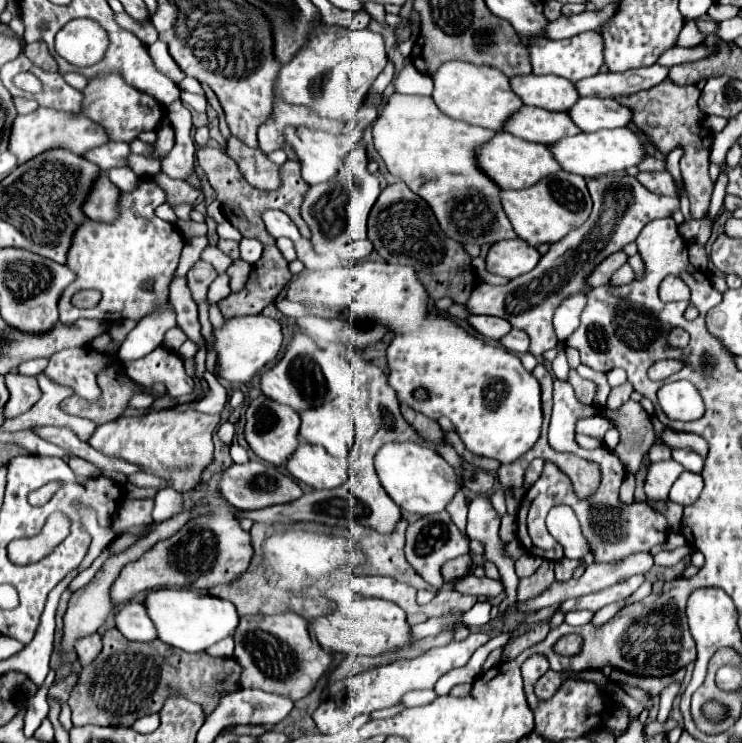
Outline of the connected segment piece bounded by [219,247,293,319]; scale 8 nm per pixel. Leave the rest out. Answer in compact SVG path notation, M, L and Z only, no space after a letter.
M265 247L263 257L253 267L255 273L249 275L245 287L219 301L219 309L225 319L261 313L293 277L287 263L275 263L275 247Z

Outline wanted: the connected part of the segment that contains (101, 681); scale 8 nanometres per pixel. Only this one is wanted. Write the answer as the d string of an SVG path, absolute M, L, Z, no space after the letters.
M117 629L103 633L101 653L81 669L69 695L73 725L113 725L131 727L139 717L159 713L165 697L177 691L181 697L195 701L209 715L221 695L239 687L241 667L235 659L217 659L207 653L185 653L155 639L149 643L127 641Z

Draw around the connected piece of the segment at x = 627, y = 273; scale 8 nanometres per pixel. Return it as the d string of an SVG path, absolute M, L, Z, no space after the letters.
M625 263L621 269L617 269L617 273L611 277L611 283L613 285L623 285L623 283L627 283L627 281L631 281L633 279L633 269Z

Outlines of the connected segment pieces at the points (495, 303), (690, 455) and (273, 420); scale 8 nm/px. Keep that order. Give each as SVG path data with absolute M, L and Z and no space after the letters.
M623 173L595 177L587 183L587 187L591 199L597 203L585 225L573 229L561 241L553 243L549 251L539 259L535 269L531 269L529 273L511 279L507 285L479 285L465 303L471 315L501 317L509 321L515 329L525 331L531 339L529 353L533 353L535 357L541 357L557 343L551 325L557 301L573 293L587 293L589 285L585 285L585 277L597 267L597 263L601 263L611 253L619 251L623 245L635 241L649 221L669 217L675 209L679 209L677 197L661 197L649 193L639 181L635 181L635 177Z
M689 447L673 449L673 459L677 463L681 463L691 473L701 473L701 469L703 469L703 459L693 449L689 449Z
M265 395L255 397L245 411L245 439L251 451L273 465L283 465L283 461L297 449L299 445L299 415L289 405L281 405Z

